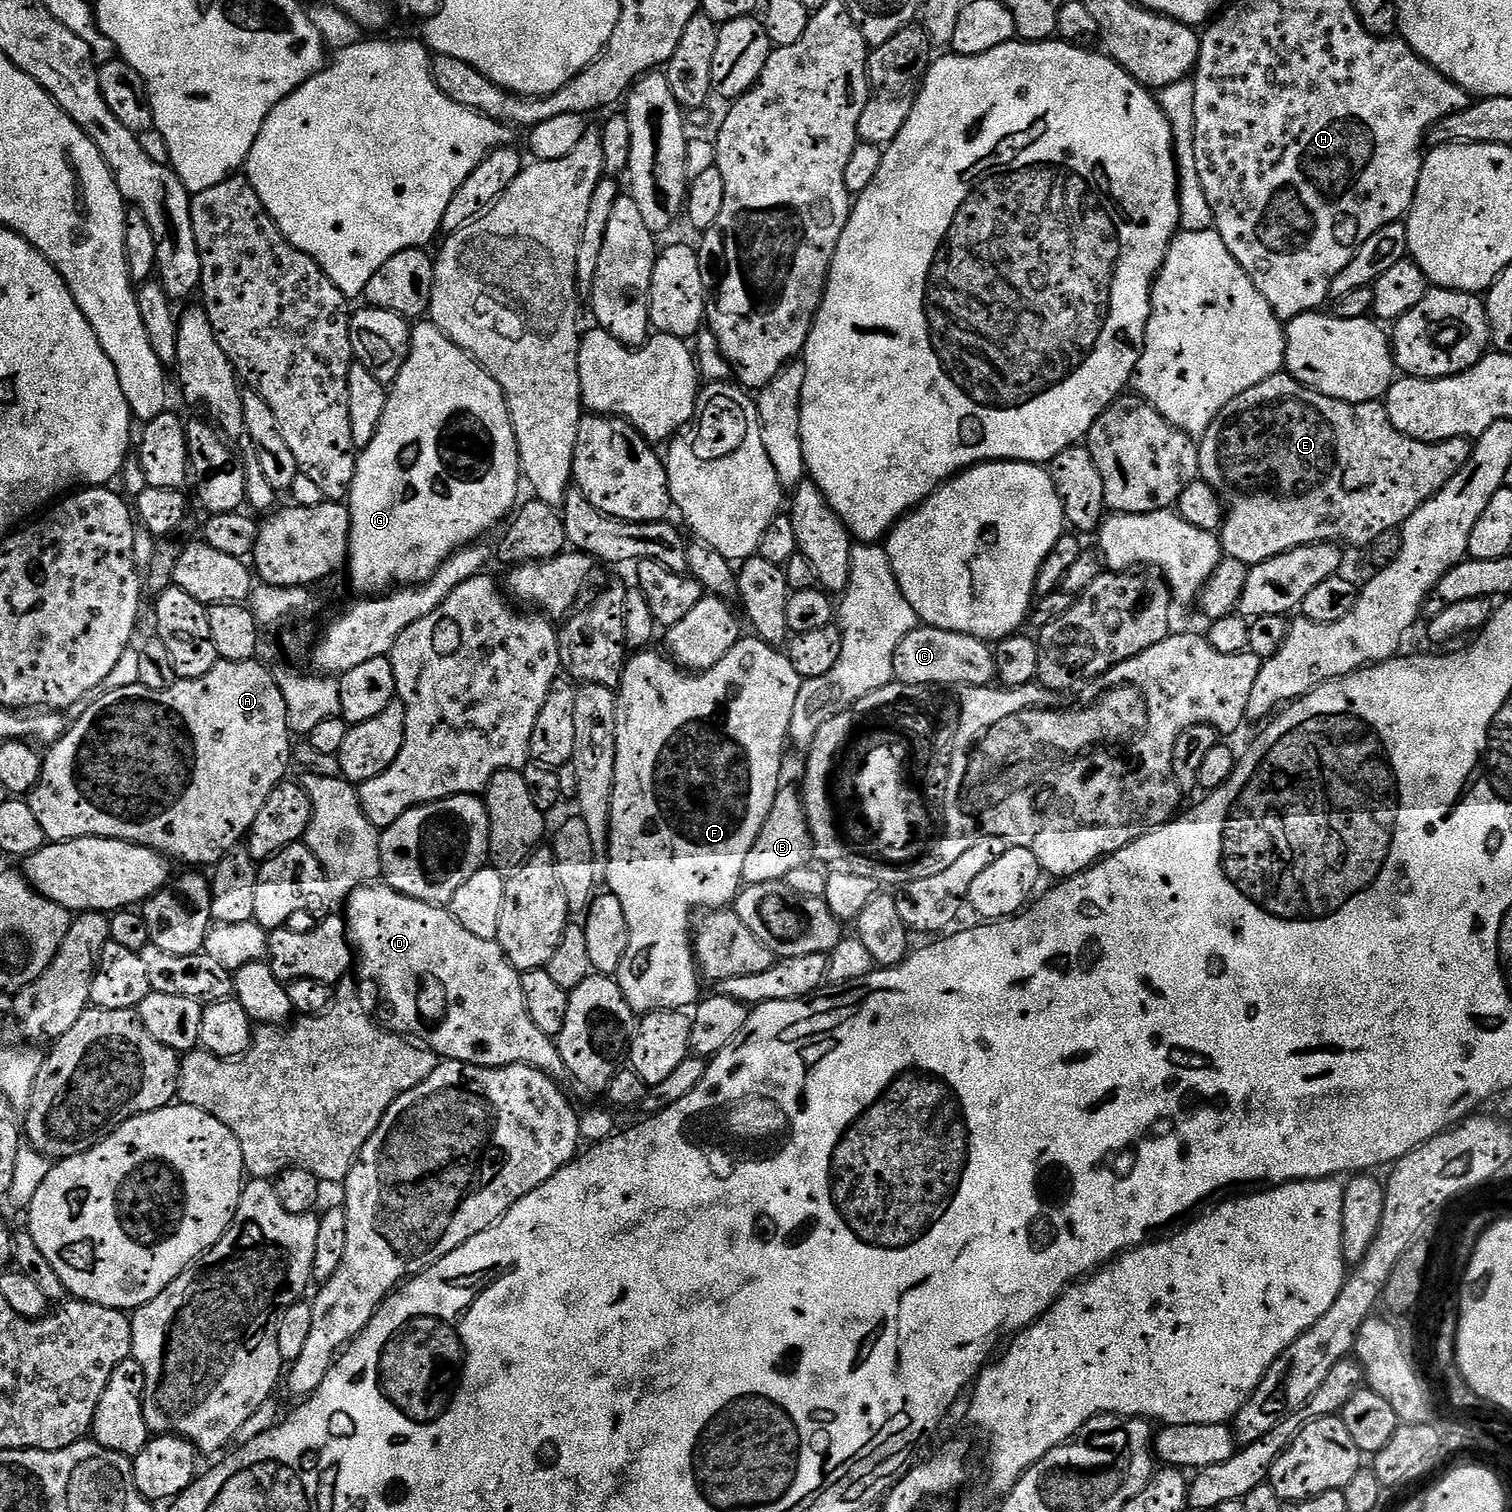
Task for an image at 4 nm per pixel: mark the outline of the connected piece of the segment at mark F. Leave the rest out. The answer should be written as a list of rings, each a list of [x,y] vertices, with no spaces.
[[[741,638],[733,648],[728,651],[726,658],[722,658],[722,662],[718,662],[718,666],[714,666],[705,672],[697,672],[689,674],[685,669],[677,666],[663,651],[652,652],[653,650],[640,650],[635,654],[627,657],[624,665],[624,673],[620,679],[620,687],[616,692],[616,765],[614,766],[614,794],[612,795],[612,805],[610,806],[610,830],[608,831],[608,855],[606,863],[602,868],[602,880],[608,883],[607,891],[611,895],[618,898],[618,902],[622,902],[622,911],[626,913],[626,926],[630,926],[630,942],[626,946],[626,958],[622,958],[622,966],[617,970],[614,977],[619,984],[622,994],[626,998],[626,1002],[637,1014],[647,1014],[650,1012],[661,1012],[662,1010],[670,1010],[678,1012],[688,1010],[693,1007],[701,999],[700,984],[702,985],[702,977],[698,967],[698,961],[694,951],[694,920],[692,924],[692,915],[699,908],[703,910],[724,910],[735,901],[740,894],[740,889],[744,884],[744,875],[742,874],[742,865],[746,862],[746,854],[750,854],[750,846],[754,846],[754,842],[758,838],[758,834],[762,830],[762,826],[766,822],[766,818],[770,814],[770,806],[774,806],[774,798],[778,794],[778,790],[782,787],[780,780],[780,771],[784,768],[784,744],[788,740],[788,727],[790,726],[790,714],[794,714],[794,698],[800,689],[802,678],[798,674],[798,670],[794,670],[794,666],[790,666],[790,658],[779,647],[768,644],[759,638]]]

